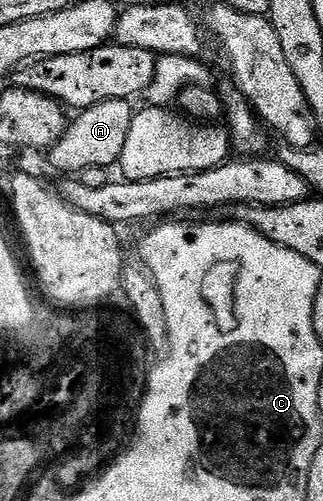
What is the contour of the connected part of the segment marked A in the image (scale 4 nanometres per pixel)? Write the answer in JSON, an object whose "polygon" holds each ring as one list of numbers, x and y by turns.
{"polygon":[[126,98,106,100,79,111,69,121,64,134,47,151,46,157,52,161,53,168,61,170,64,176,78,176,86,168,115,167,122,156,122,148,126,148,133,113,133,103]]}

